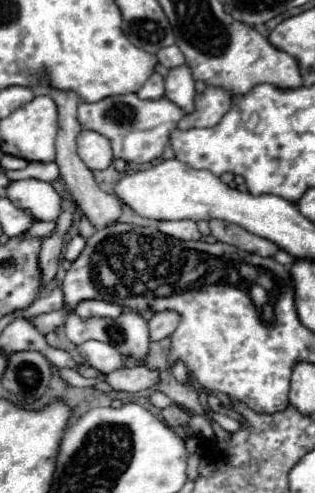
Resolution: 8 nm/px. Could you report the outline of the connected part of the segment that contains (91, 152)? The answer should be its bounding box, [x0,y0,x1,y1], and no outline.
[77,131,113,171]

